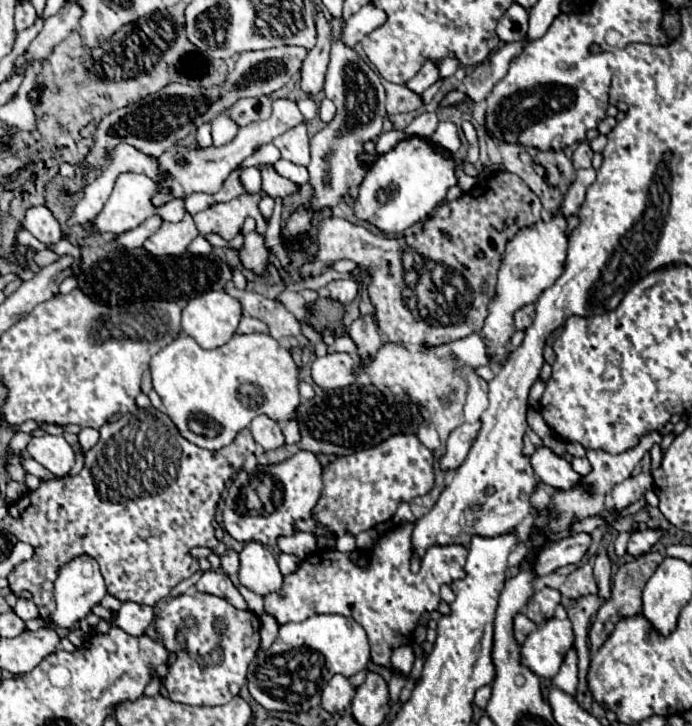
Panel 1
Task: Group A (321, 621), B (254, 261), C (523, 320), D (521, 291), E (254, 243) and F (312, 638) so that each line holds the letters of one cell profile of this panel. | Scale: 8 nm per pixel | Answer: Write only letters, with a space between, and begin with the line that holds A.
A F
B E
C
D

